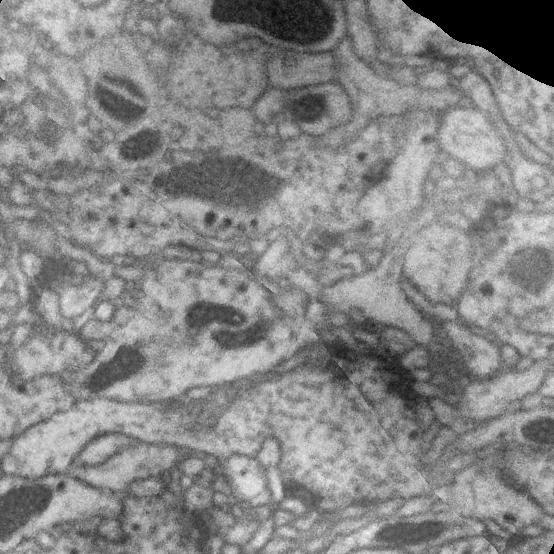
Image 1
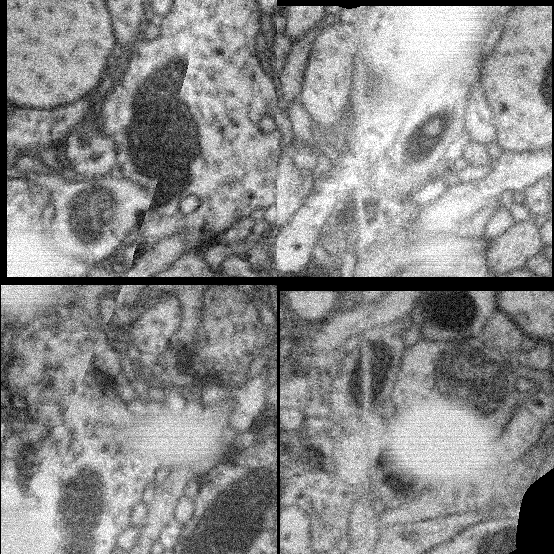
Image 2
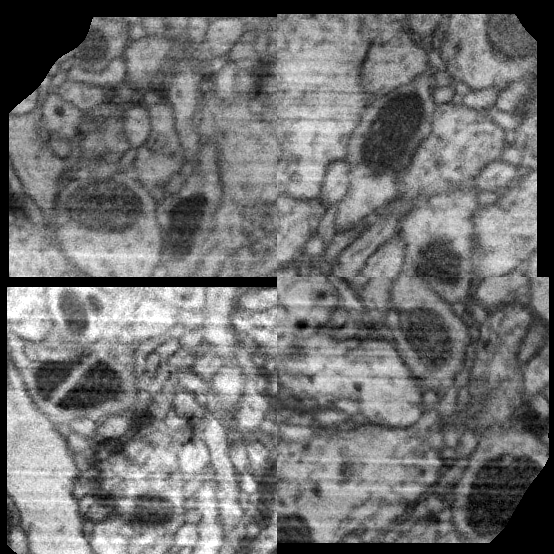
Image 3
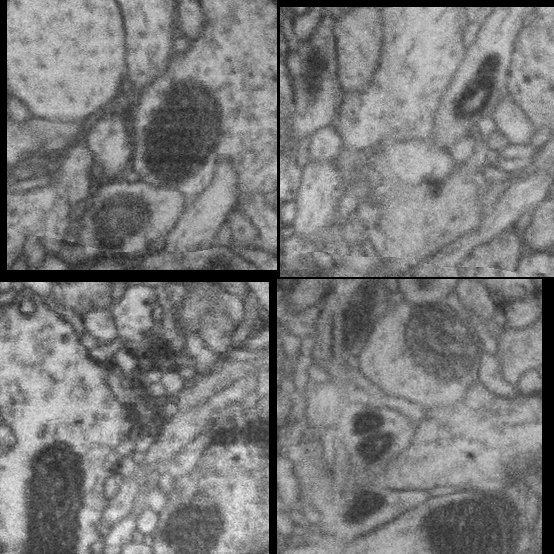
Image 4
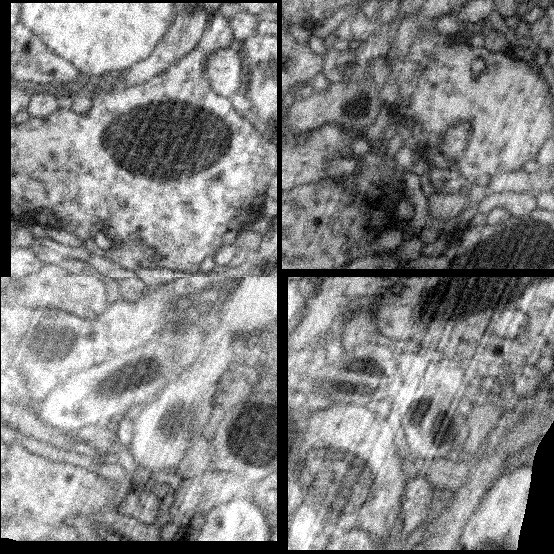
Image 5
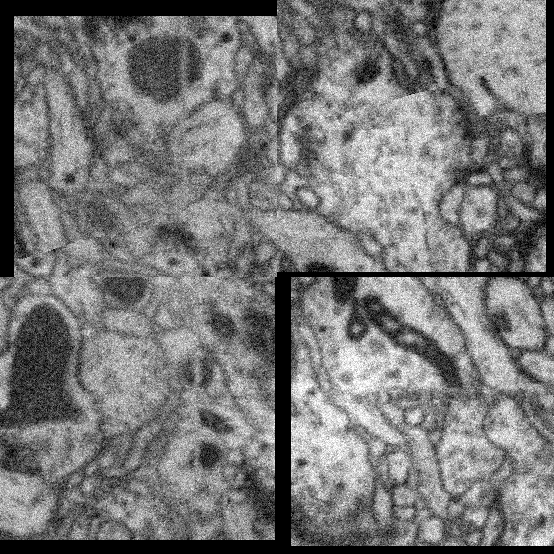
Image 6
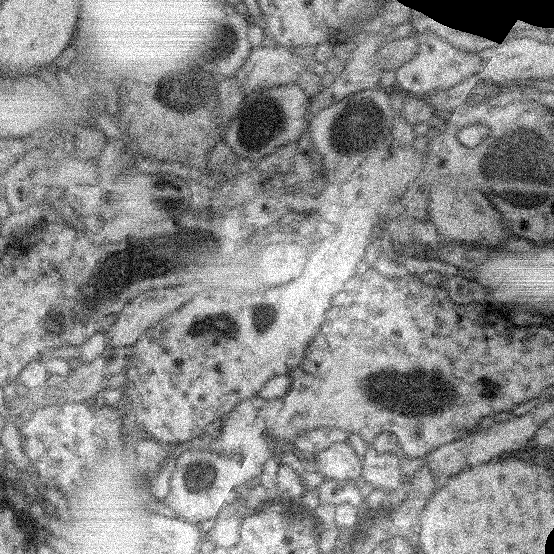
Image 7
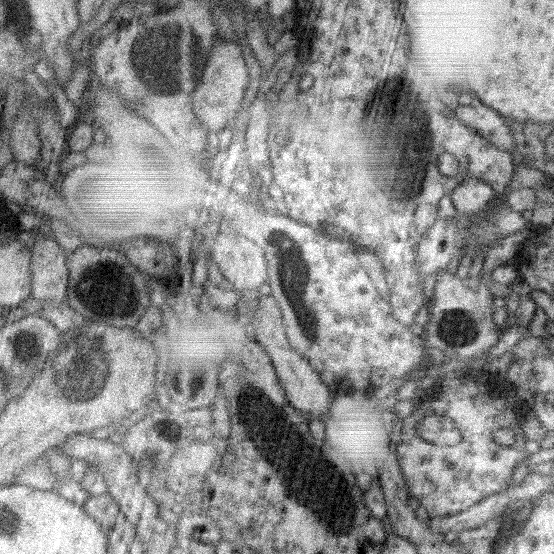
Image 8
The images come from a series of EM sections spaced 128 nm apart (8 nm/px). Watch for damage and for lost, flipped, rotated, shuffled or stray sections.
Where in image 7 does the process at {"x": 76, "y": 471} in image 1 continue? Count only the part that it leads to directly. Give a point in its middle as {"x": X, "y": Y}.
{"x": 202, "y": 487}

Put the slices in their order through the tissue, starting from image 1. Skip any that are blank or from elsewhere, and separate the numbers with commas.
1, 6, 7, 8, 5, 2, 4, 3

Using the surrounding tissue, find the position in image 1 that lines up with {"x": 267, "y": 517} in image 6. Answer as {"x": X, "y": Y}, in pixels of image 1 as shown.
{"x": 64, "y": 152}

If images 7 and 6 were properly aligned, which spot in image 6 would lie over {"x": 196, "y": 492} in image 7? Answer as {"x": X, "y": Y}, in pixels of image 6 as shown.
{"x": 510, "y": 321}

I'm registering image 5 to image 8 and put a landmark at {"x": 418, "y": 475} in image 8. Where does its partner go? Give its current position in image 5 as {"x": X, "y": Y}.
{"x": 499, "y": 160}

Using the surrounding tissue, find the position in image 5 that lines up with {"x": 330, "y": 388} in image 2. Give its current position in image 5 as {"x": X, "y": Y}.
{"x": 359, "y": 342}

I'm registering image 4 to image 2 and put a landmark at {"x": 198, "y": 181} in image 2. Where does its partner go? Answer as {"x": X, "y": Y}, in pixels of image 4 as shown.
{"x": 223, "y": 160}

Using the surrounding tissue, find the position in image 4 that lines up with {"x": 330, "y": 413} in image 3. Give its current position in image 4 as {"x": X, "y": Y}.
{"x": 105, "y": 349}

